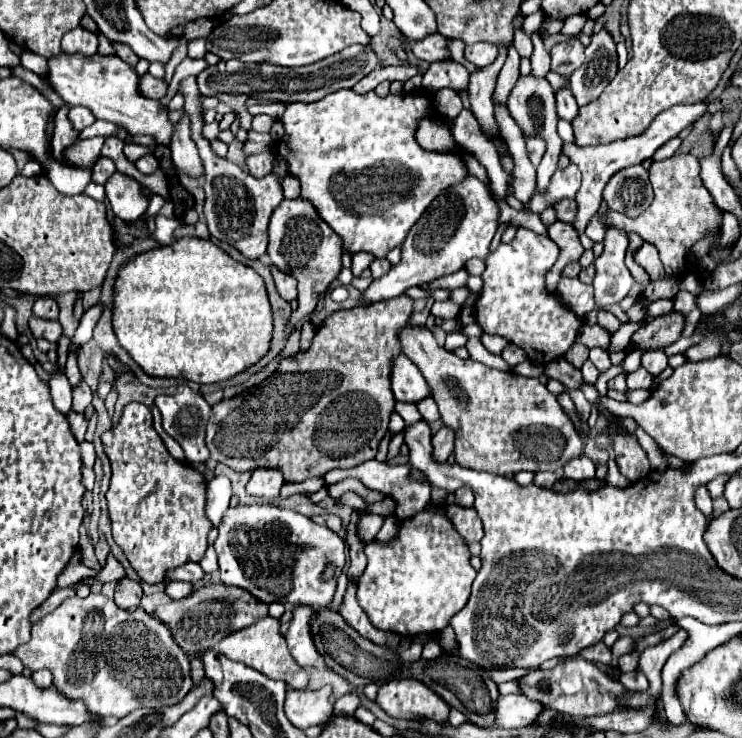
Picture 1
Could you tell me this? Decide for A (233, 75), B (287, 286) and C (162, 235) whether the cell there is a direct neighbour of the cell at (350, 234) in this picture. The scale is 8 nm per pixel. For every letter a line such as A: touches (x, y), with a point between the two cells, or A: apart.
A: touches (320, 98)
B: apart
C: apart

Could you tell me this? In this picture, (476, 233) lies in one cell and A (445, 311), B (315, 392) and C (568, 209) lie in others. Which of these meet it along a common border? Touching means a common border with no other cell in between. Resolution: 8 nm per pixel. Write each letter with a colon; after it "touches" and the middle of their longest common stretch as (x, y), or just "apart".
A: apart
B: touches (383, 300)
C: apart

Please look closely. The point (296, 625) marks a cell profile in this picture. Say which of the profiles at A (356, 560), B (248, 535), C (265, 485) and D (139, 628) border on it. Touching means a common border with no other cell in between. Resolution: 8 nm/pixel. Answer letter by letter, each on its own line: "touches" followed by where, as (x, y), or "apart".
A: apart
B: touches (305, 605)
C: apart
D: apart

